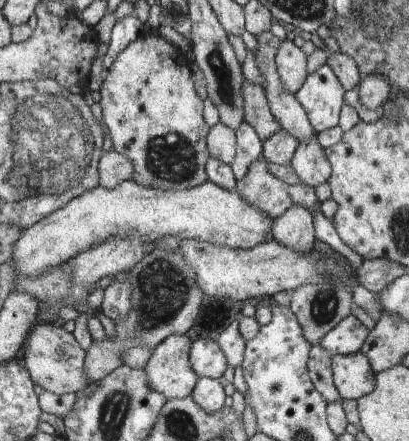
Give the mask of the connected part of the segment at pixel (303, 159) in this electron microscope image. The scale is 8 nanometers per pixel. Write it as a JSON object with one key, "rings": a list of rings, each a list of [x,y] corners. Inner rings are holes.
{"rings":[[[313,134],[311,140],[298,144],[291,164],[299,180],[311,187],[327,181],[332,173],[332,165],[327,160],[325,149],[317,140],[317,134]]]}

